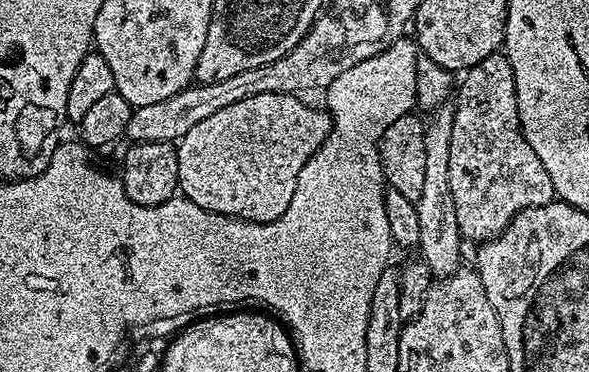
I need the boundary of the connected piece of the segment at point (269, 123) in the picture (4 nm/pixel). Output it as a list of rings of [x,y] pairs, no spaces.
[[[260,94],[247,96],[239,104],[227,104],[212,116],[207,116],[187,136],[176,143],[179,156],[179,190],[199,208],[222,214],[228,218],[242,218],[245,222],[270,222],[279,220],[295,196],[295,184],[299,184],[299,172],[303,164],[325,143],[331,130],[331,122],[324,113],[316,114],[296,94]]]

